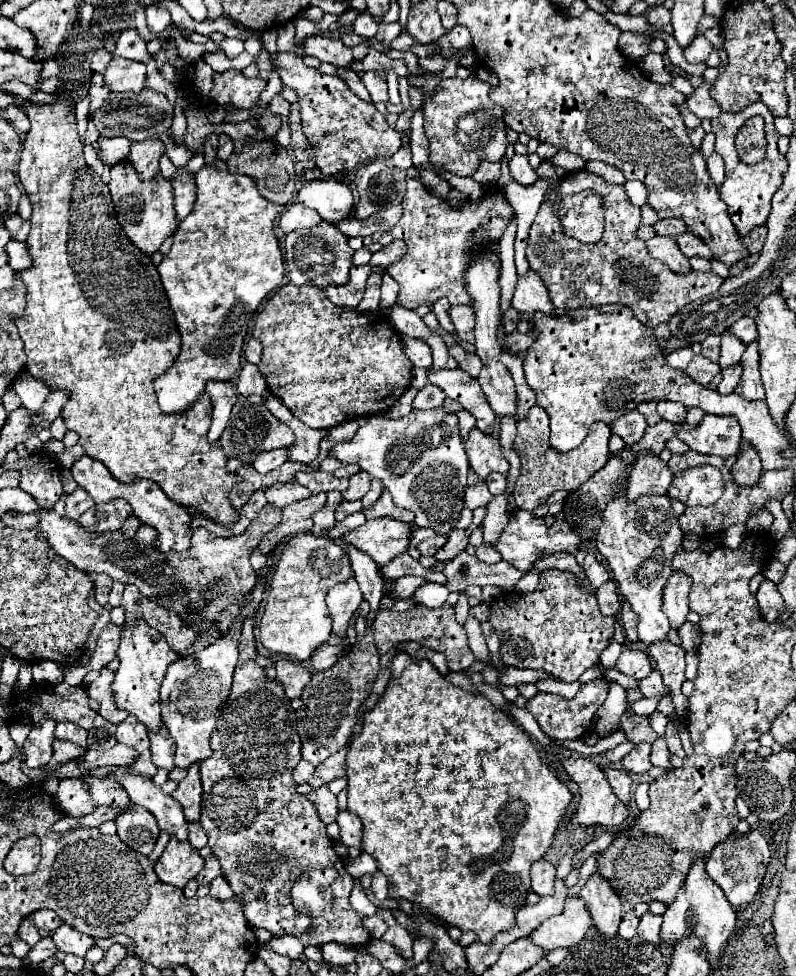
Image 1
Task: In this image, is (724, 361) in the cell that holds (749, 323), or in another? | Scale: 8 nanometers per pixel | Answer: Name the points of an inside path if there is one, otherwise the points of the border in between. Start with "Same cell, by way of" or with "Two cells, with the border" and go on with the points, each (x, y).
Two cells, with the border (726, 333), (731, 336), (736, 336), (741, 342), (743, 342), (744, 345), (746, 345)

